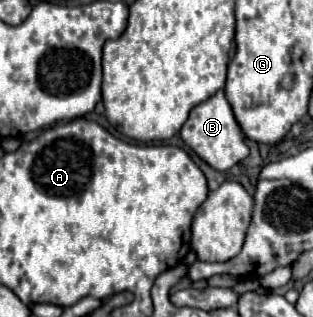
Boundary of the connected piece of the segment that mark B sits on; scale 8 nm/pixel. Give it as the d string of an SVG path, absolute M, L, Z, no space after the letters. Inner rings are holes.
M223 90L215 92L211 98L191 110L187 122L181 128L181 138L199 158L203 158L215 170L229 170L231 166L249 156L249 146Z

